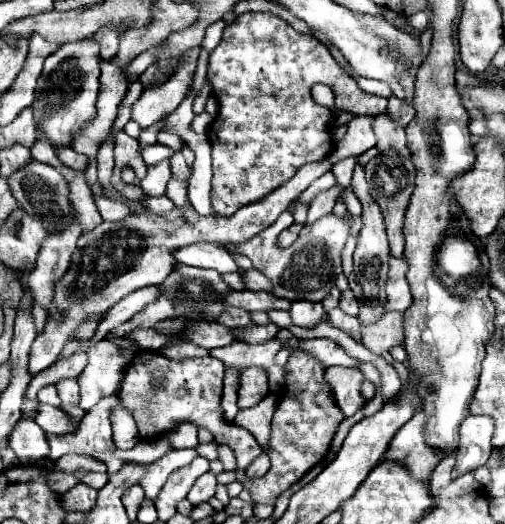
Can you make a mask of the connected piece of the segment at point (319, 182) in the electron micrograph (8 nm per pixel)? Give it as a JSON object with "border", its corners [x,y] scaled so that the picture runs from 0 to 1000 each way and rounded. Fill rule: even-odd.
{"border":[[[655,326],[626,342],[572,395],[570,403],[580,406],[590,387],[614,389],[622,376],[640,363],[648,363],[665,351],[663,338]]]}

